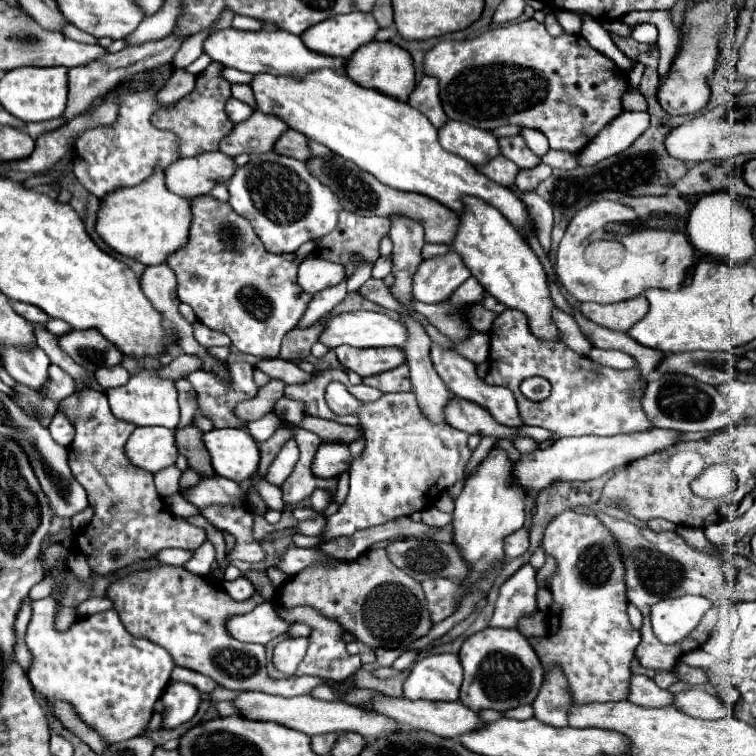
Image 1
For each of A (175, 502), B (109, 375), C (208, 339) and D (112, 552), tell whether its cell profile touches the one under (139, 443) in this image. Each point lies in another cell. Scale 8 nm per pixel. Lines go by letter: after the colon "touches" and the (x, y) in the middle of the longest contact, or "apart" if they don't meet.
A: apart
B: apart
C: apart
D: touches (129, 460)

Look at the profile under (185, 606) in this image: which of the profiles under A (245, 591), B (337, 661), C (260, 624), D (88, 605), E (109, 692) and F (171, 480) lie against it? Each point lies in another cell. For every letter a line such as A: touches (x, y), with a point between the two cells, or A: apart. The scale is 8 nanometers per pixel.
A: touches (232, 597)
B: touches (319, 677)
C: touches (241, 614)
D: touches (111, 601)
E: touches (144, 637)
F: apart

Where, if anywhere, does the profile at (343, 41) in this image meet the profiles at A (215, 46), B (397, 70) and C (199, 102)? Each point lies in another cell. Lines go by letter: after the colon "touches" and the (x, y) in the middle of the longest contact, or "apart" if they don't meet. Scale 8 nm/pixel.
A: touches (319, 51)
B: touches (359, 47)
C: apart

